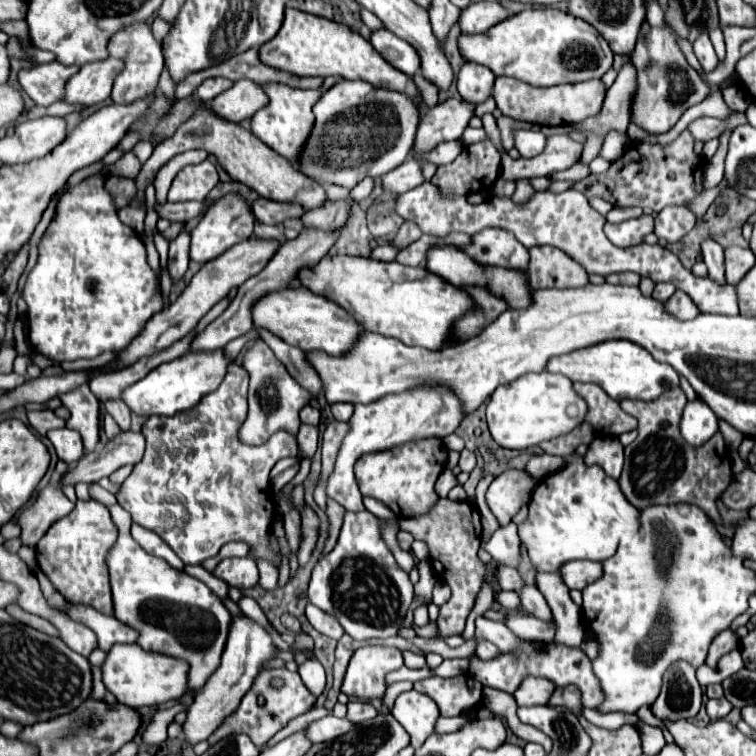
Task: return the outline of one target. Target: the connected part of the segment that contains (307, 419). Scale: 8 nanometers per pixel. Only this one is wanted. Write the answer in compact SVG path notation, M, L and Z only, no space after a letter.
M307 405L301 409L301 423L307 423L307 425L319 425L319 409Z

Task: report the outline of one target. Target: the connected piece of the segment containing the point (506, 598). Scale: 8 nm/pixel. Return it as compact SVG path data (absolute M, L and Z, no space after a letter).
M499 591L495 595L495 601L501 603L509 613L514 615L520 615L519 606L520 606L520 597L519 592L516 591Z

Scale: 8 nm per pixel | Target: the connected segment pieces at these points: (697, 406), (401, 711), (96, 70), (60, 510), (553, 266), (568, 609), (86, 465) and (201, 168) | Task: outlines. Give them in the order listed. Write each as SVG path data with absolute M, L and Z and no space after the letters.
M697 399L693 403L687 403L679 429L687 445L701 447L719 431L719 419L705 403Z
M405 691L395 699L391 715L403 725L411 735L411 747L419 749L421 743L435 733L435 723L439 719L437 705L427 695L417 691Z
M113 59L87 63L67 81L63 101L83 107L103 103L111 95L113 71L117 71L117 63L113 63Z
M49 483L43 491L39 491L37 501L19 517L23 545L35 545L47 533L49 525L69 515L73 507L75 503L69 501L55 483Z
M531 247L529 249L529 279L533 289L567 289L587 285L587 271L569 259L557 247Z
M535 571L535 581L537 589L543 593L553 611L553 619L557 623L555 641L569 647L579 647L585 637L585 627L581 625L581 607L573 603L573 599L569 597L569 589L565 587L565 583L561 583L561 577L557 573Z
M121 431L115 439L109 439L103 449L85 453L83 459L61 477L59 485L75 485L79 481L91 485L101 477L109 477L123 465L137 465L143 459L145 437L135 431Z
M211 161L187 165L177 173L177 177L171 183L169 203L203 201L217 183L219 183L219 175Z

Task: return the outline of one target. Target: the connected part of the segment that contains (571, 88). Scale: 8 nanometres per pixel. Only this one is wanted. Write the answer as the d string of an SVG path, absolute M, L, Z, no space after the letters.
M497 77L493 87L493 97L497 101L497 107L503 111L503 115L537 123L537 125L555 127L555 125L577 123L589 115L595 115L601 109L601 99L605 97L605 91L599 79L585 81L585 83L555 85L555 87L533 87L513 77Z

